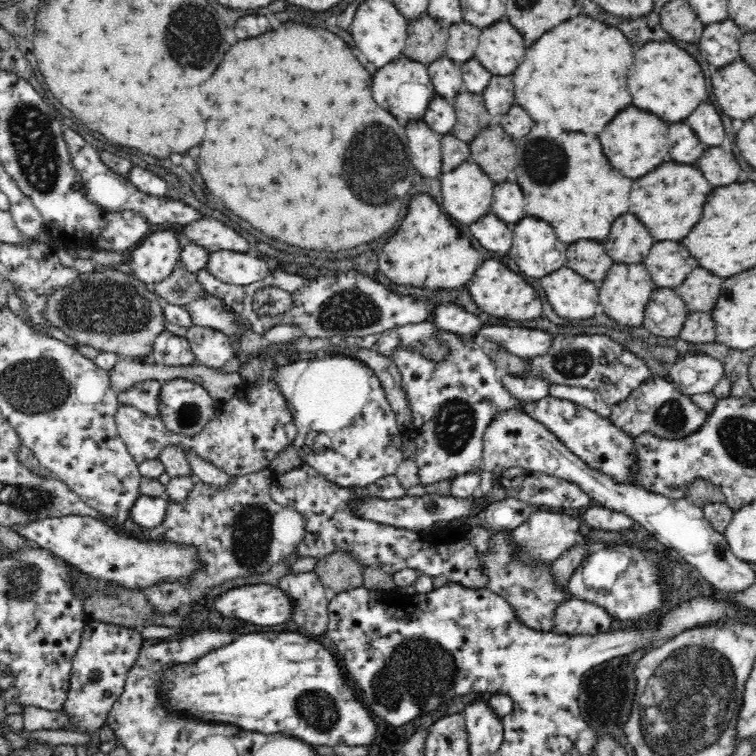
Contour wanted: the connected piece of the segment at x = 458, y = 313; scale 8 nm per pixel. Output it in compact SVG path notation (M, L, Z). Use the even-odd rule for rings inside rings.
M453 300L447 304L431 303L434 316L431 321L435 323L437 328L462 336L474 337L473 335L478 332L480 324L483 324L480 316L466 311L464 307L457 305Z

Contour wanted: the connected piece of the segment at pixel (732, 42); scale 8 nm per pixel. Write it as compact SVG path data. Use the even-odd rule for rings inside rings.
M727 17L722 22L716 22L716 24L704 28L698 48L710 64L724 66L734 60L740 61L741 56L738 50L743 34L744 31Z

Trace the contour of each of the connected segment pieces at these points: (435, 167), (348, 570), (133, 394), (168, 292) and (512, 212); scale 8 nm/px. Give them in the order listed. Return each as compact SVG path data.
M423 119L410 120L404 127L409 157L420 175L439 176L442 164L441 140L443 135L432 130Z
M332 552L318 559L314 570L330 595L363 586L365 566L351 552Z
M148 379L137 382L131 389L117 393L119 404L133 406L140 410L151 420L161 423L161 400L160 391L163 382L156 379Z
M179 262L172 274L155 284L155 292L163 302L184 306L198 299L207 299L210 294L197 281L196 275Z
M511 178L495 183L491 212L511 225L527 215L524 194L522 194L520 185L516 184L516 180Z

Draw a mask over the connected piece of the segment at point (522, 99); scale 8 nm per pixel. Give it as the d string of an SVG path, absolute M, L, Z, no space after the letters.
M576 16L556 30L542 34L512 74L515 105L530 112L535 124L546 124L552 138L558 134L600 134L602 128L632 104L626 74L632 64L632 46L614 26L588 16Z

